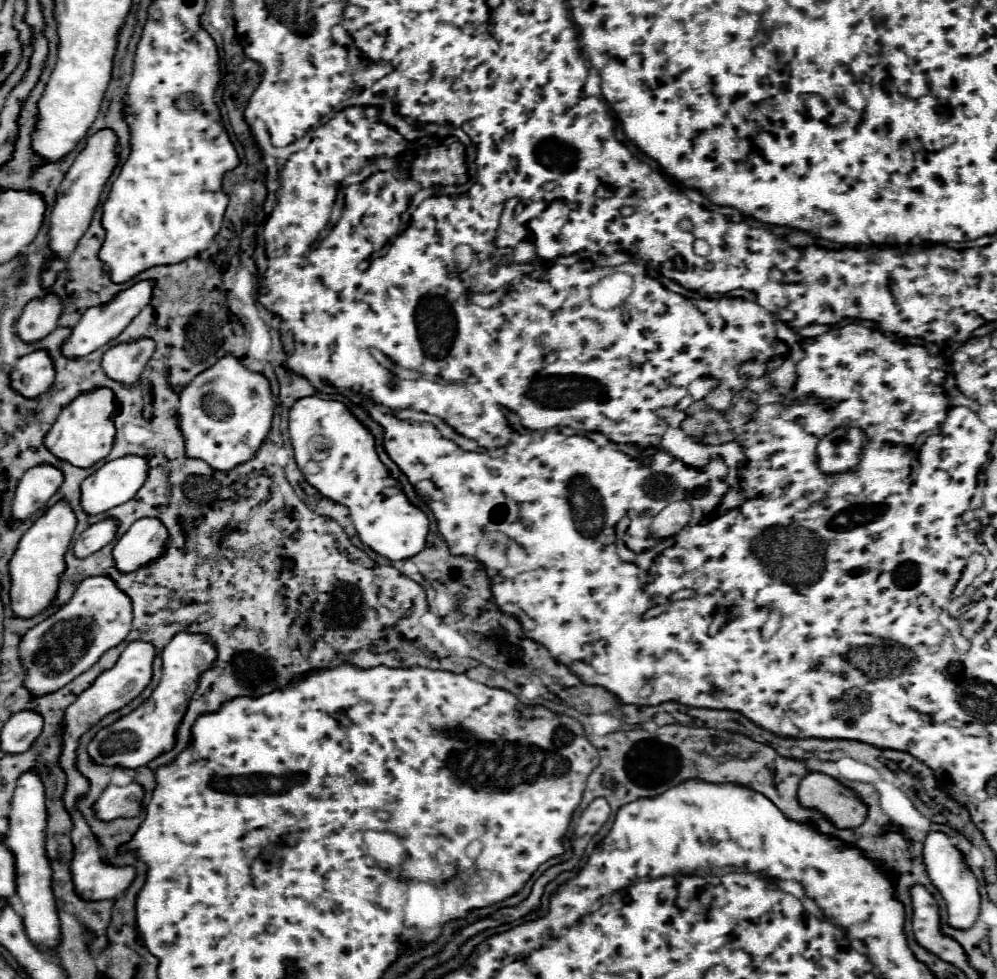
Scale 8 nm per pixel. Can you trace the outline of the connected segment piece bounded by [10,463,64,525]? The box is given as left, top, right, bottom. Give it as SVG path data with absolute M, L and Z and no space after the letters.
M50 465L48 467L32 467L28 469L16 489L14 505L12 505L12 523L16 525L18 521L30 517L38 509L44 509L48 499L58 491L58 487L64 481L64 473Z

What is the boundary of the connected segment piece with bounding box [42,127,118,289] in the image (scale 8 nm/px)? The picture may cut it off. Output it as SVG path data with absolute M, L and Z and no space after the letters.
M104 127L88 137L84 151L76 157L74 165L66 173L66 177L58 189L56 207L50 213L50 223L52 223L50 225L50 249L52 249L52 253L58 255L58 259L50 261L48 269L42 273L42 283L46 289L56 281L56 273L64 269L68 253L72 253L72 249L76 247L76 241L80 241L80 237L86 233L86 229L92 221L94 209L100 203L102 187L110 179L116 163L118 163L118 135L112 129Z

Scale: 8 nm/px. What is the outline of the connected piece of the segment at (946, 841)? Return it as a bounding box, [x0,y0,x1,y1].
[924,831,980,929]

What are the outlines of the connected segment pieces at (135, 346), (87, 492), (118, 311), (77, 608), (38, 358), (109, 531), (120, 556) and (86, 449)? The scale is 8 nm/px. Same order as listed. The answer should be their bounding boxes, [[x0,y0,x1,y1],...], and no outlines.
[[102,337,156,385],[82,455,150,515],[62,279,156,357],[20,575,132,697],[12,349,56,397],[74,519,118,557],[114,517,170,573],[46,387,122,467]]

